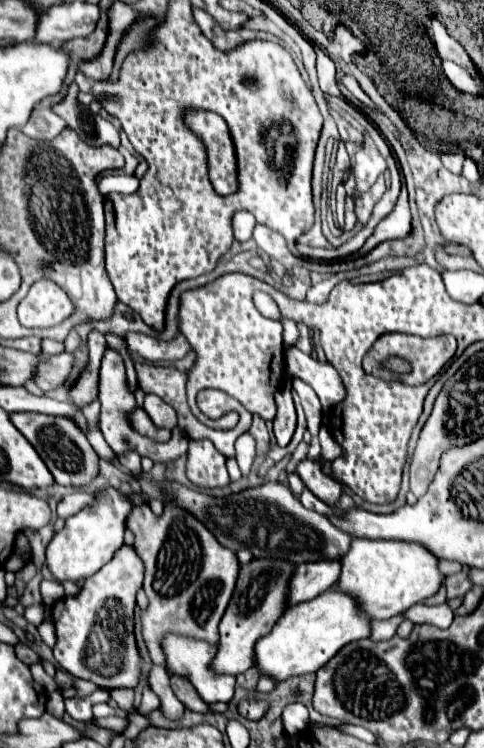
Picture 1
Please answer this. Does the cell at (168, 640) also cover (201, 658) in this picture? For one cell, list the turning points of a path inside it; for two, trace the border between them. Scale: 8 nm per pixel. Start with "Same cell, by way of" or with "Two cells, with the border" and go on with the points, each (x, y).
Same cell, by way of (185, 656)

